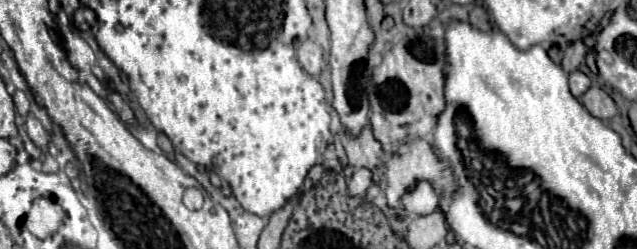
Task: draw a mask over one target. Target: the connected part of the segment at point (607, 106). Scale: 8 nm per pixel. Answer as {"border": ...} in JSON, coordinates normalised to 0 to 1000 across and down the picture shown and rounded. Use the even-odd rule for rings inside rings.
{"border":[[[937,345],[925,353],[925,361],[915,378],[912,410],[915,410],[915,426],[918,426],[934,474],[940,474],[940,482],[959,482],[959,474],[972,450],[972,442],[969,442],[969,418],[962,410],[962,394],[959,394],[953,369],[947,369],[943,353],[937,353]]]}

